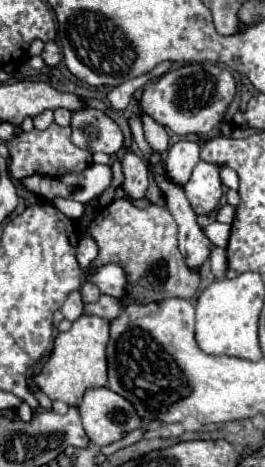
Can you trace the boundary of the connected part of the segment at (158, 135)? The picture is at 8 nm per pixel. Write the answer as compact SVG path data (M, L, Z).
M140 114L142 126L144 126L144 136L148 140L148 144L158 150L158 152L166 152L168 150L168 132L162 124L158 124L152 116L148 114Z

